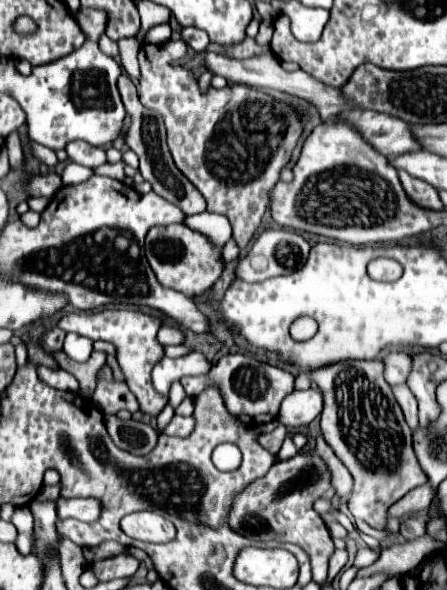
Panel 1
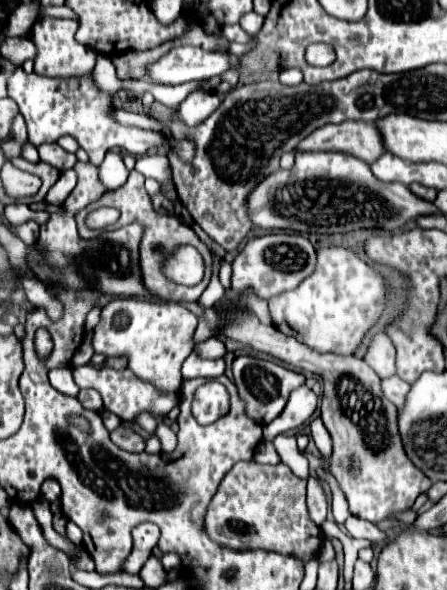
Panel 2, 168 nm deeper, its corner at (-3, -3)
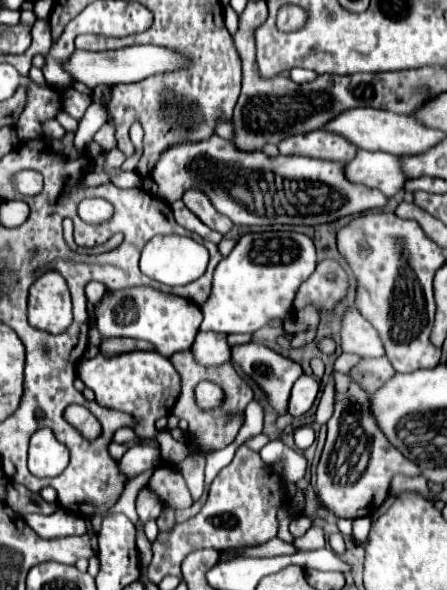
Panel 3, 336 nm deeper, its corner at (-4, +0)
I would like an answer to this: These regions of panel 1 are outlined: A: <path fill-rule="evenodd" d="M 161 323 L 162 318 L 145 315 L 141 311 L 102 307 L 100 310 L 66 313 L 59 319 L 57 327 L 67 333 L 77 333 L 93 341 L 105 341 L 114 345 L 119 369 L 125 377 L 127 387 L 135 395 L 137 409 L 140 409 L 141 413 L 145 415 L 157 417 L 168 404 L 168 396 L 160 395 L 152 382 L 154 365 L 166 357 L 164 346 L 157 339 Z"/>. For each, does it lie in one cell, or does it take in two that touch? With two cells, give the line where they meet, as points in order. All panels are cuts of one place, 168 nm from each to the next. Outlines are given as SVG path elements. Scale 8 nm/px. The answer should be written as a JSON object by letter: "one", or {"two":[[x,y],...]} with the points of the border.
{"A":"one"}

